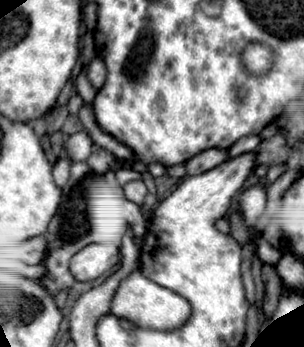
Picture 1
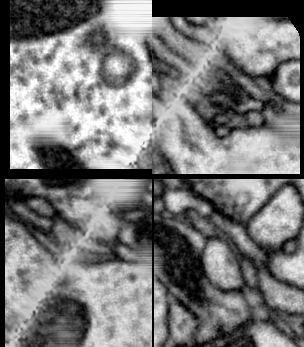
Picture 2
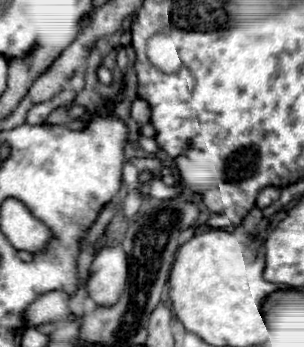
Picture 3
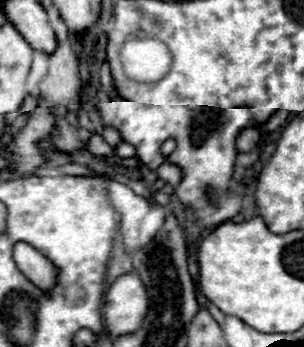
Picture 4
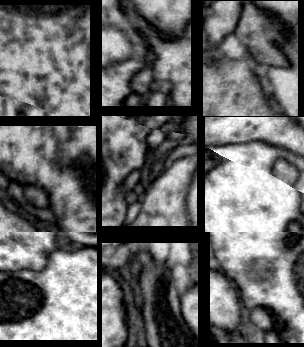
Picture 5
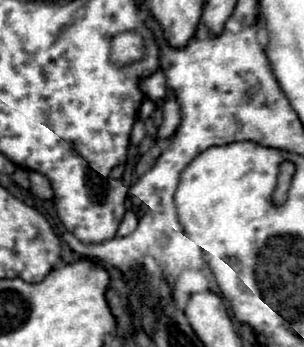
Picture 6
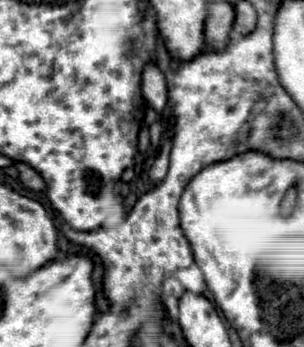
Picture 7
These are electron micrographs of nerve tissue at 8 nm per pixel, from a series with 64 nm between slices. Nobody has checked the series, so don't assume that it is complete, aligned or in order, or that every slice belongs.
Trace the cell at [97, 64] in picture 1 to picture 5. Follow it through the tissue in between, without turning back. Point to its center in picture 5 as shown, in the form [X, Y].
[36, 195]

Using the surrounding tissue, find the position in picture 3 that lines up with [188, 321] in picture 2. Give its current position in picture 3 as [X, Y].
[151, 315]

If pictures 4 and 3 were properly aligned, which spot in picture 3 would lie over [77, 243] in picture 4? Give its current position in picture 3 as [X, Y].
[65, 210]

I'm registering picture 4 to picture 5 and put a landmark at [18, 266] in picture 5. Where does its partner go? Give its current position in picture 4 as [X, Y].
[301, 226]

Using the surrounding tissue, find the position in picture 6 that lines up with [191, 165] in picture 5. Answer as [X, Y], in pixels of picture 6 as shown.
[179, 163]

